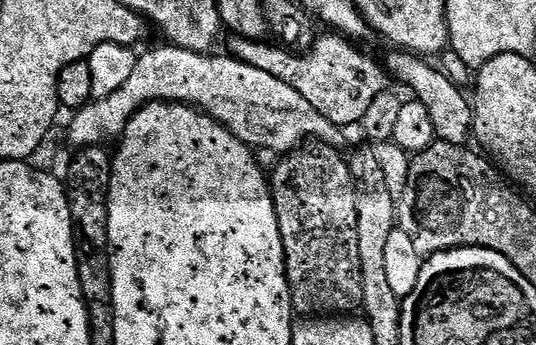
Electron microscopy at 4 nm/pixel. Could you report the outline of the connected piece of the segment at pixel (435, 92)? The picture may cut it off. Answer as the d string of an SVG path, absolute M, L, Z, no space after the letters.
M392 50L386 59L386 68L393 77L396 76L404 84L412 87L411 95L426 106L430 114L430 122L434 122L436 140L445 140L457 146L464 146L469 143L473 135L472 117L474 115L473 105L464 97L465 89L455 84L439 67L431 68L427 59L421 58L413 53L403 50Z

